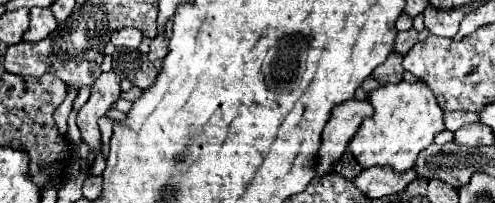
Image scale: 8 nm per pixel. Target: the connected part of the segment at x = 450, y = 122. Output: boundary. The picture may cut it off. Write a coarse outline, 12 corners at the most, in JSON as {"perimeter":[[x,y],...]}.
{"perimeter":[[445,112],[445,126],[455,132],[479,122],[475,112]]}

